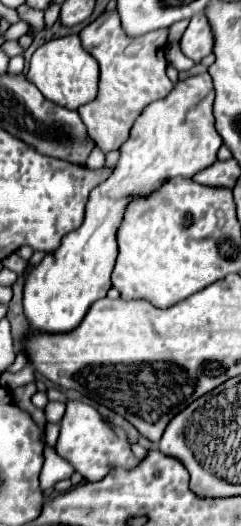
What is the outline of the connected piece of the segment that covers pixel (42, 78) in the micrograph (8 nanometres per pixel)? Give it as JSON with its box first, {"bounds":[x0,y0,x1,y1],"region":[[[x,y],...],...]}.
{"bounds":[27,34,99,110],"region":[[[69,34],[63,38],[55,38],[39,46],[29,62],[27,80],[33,82],[41,94],[69,110],[77,110],[79,106],[95,100],[97,84],[99,84],[99,66],[97,60],[83,50],[81,40],[77,34]]]}

